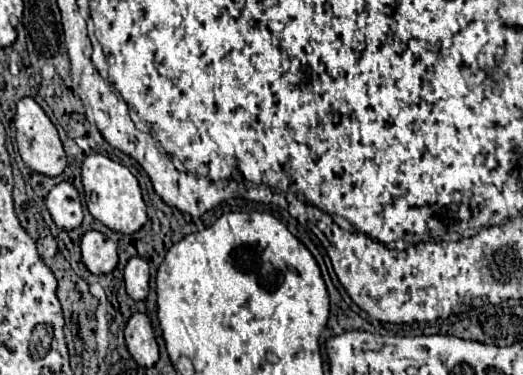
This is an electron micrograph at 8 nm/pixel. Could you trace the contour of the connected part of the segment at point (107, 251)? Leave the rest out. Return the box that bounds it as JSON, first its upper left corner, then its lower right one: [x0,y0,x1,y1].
[80,230,118,276]

